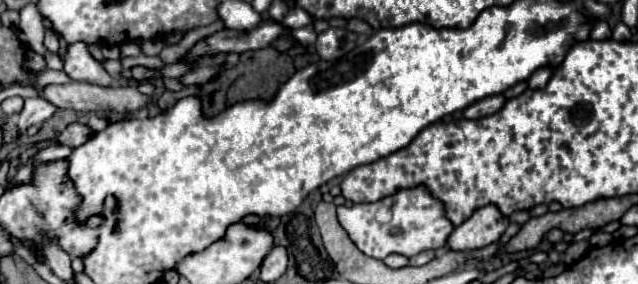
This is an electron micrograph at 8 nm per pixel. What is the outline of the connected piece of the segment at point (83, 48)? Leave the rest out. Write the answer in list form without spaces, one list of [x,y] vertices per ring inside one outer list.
[[[84,41],[68,43],[62,61],[64,61],[64,71],[74,81],[88,81],[88,83],[98,83],[98,85],[108,85],[110,83],[110,75],[90,55],[88,45]]]

